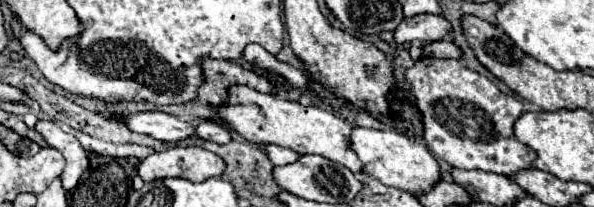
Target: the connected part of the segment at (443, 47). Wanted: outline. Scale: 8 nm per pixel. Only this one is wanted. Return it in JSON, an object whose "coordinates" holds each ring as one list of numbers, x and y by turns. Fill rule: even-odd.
{"coordinates":[[437,41,437,43,429,43,423,47,423,55,433,55,433,57,441,57,441,59,461,59,463,53,461,49,453,43,453,41]]}

